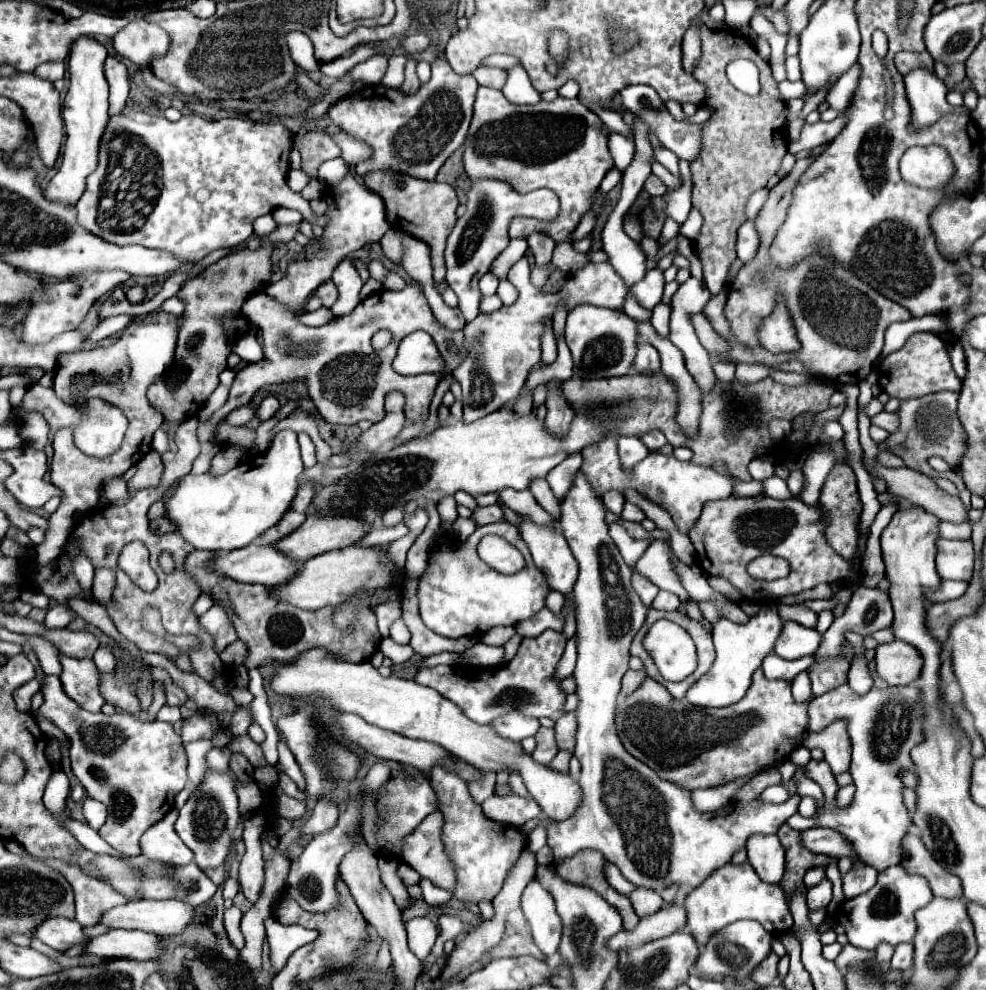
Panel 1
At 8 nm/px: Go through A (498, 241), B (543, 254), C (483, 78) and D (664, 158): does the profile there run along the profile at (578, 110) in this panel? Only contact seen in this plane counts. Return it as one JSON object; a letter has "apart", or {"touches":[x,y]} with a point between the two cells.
{"A":{"touches":[523,194]},"B":{"touches":[545,235]},"C":{"touches":[490,86]},"D":"apart"}

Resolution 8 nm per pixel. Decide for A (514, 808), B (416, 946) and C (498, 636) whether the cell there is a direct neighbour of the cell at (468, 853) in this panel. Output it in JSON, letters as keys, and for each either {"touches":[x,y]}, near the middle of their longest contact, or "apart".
{"A":{"touches":[495,820]},"B":"apart","C":"apart"}

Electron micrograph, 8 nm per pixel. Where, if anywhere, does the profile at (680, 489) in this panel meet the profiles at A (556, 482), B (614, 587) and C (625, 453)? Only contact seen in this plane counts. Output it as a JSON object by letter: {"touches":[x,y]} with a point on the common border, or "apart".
{"A":{"touches":[581,462]},"B":{"touches":[589,484]},"C":{"touches":[621,460]}}

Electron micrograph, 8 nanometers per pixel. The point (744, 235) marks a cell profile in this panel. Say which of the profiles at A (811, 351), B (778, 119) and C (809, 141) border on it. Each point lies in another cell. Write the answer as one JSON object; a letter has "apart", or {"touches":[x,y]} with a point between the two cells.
{"A":{"touches":[758,242]},"B":{"touches":[736,237]},"C":"apart"}

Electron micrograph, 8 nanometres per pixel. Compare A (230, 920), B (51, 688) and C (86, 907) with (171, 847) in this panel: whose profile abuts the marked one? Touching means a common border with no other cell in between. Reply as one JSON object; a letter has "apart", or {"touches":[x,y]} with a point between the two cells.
{"A":"apart","B":{"touches":[149,827]},"C":"apart"}

